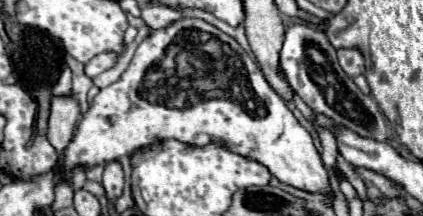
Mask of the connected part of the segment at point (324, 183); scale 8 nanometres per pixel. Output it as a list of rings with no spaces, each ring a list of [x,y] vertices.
[[[200,18],[176,20],[176,24],[168,24],[168,28],[150,32],[138,44],[136,54],[122,78],[116,84],[100,90],[90,110],[82,116],[78,130],[64,152],[64,172],[70,178],[78,164],[94,166],[112,162],[124,154],[132,154],[136,148],[144,148],[166,138],[176,138],[194,146],[218,142],[236,154],[258,160],[284,184],[308,192],[332,194],[326,168],[312,144],[312,136],[300,126],[286,102],[270,88],[258,64],[234,38]]]

